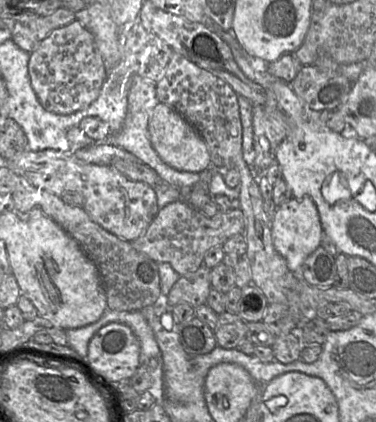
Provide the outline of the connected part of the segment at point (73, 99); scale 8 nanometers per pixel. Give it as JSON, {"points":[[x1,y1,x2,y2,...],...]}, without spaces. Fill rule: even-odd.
{"points":[[79,21,54,30,38,50,30,54,28,69,32,88,40,104,47,111,59,115,69,115,87,108,98,98,107,81,107,72,95,37]]}

